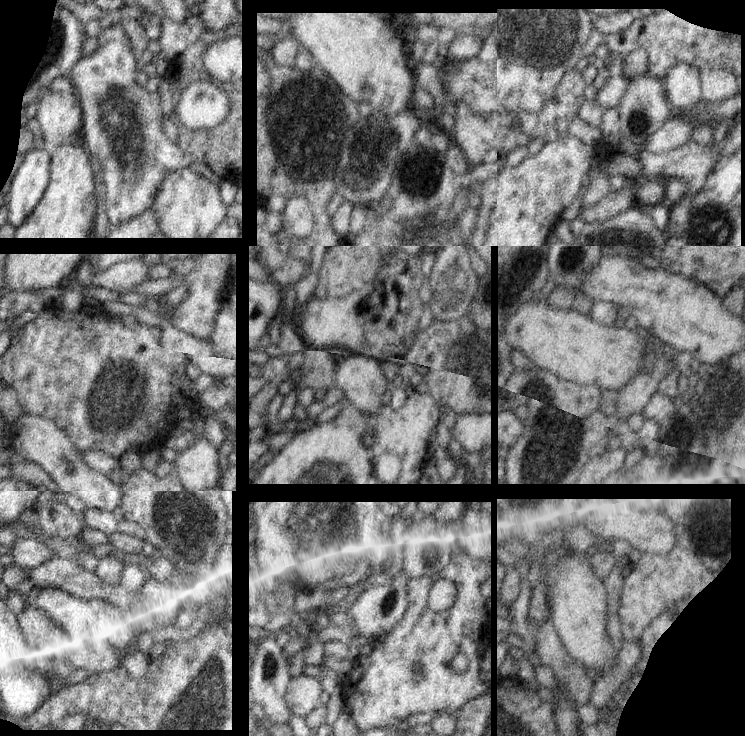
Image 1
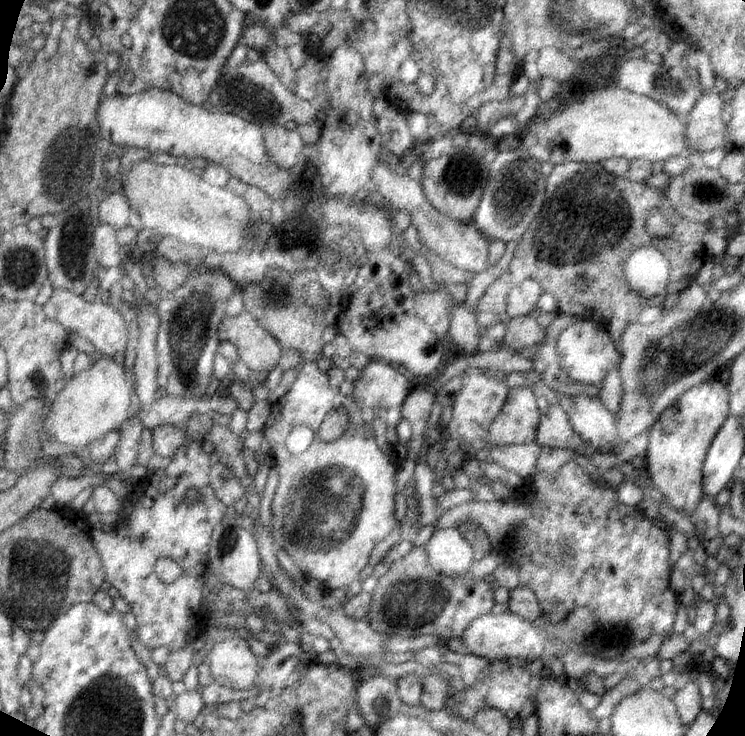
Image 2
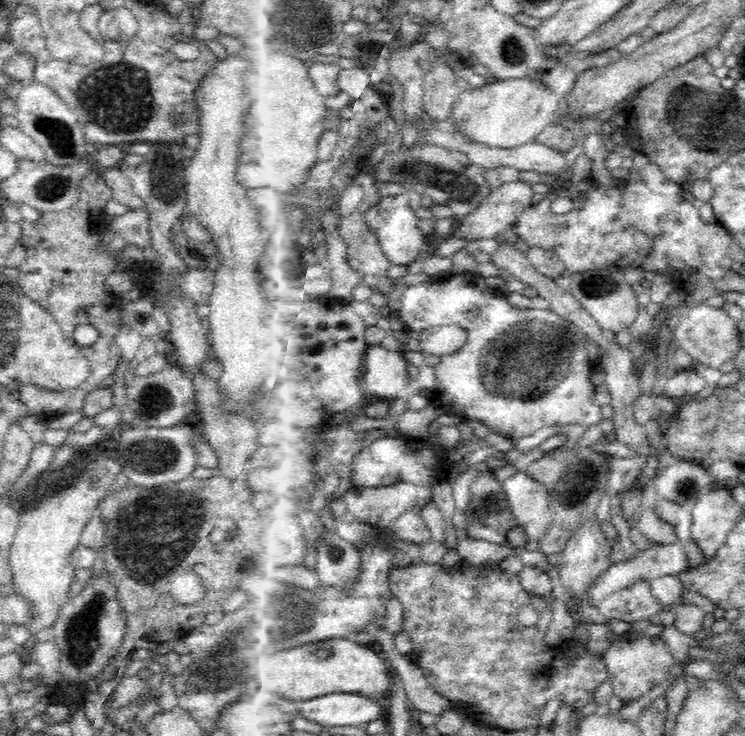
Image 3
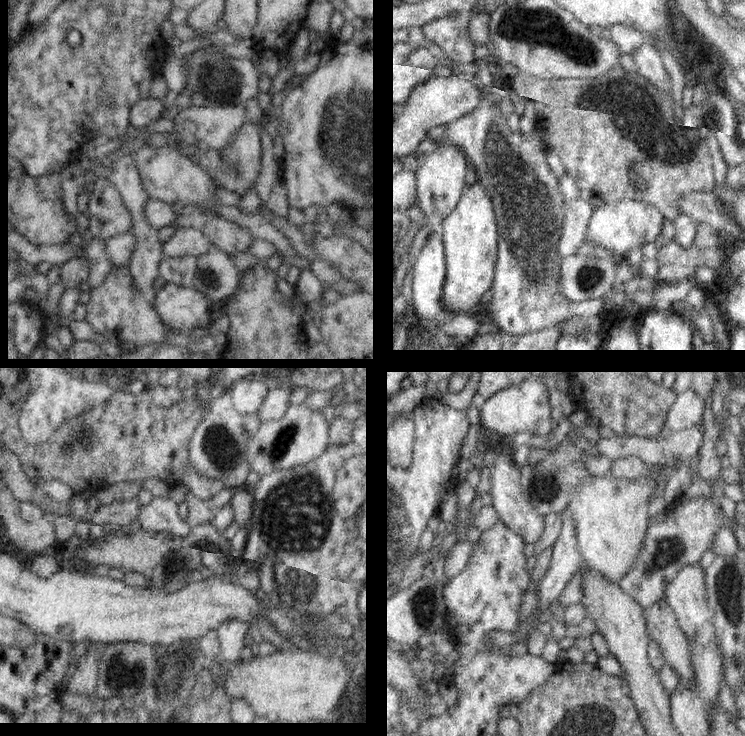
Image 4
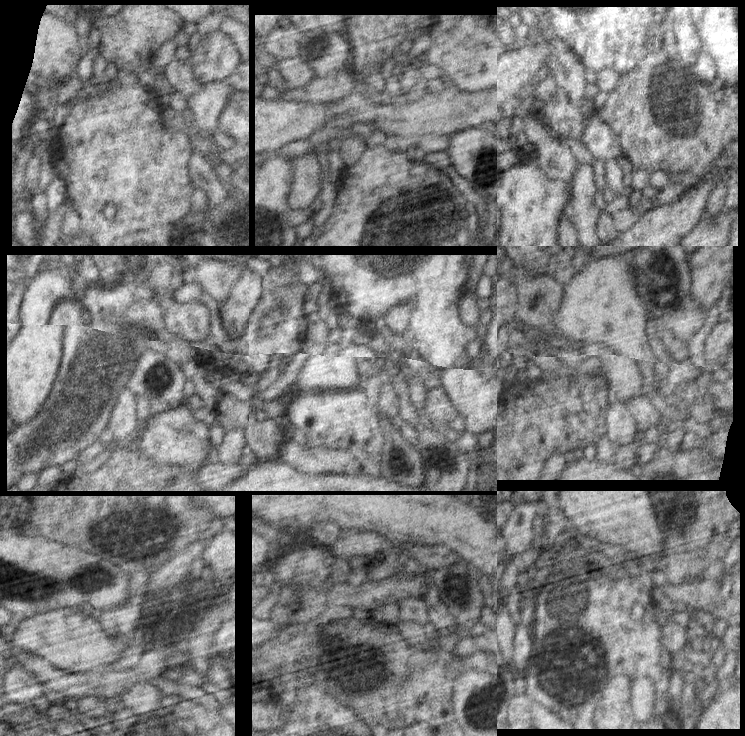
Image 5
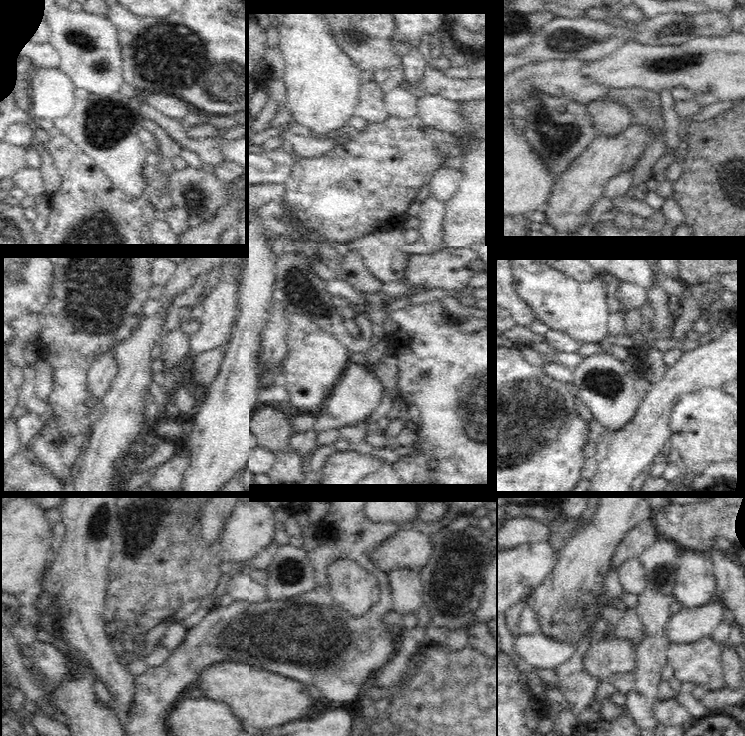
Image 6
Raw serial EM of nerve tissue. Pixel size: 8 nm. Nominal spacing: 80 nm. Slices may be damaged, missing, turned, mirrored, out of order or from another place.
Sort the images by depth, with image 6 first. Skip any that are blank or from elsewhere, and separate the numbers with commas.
6, 5, 4, 3, 2, 1

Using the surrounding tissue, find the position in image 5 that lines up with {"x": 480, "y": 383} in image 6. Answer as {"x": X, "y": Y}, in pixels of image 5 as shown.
{"x": 405, "y": 261}

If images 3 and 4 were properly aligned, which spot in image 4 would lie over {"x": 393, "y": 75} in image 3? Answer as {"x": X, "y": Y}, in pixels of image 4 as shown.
{"x": 673, "y": 431}

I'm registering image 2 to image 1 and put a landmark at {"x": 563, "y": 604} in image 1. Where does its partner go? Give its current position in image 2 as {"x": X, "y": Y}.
{"x": 83, "y": 419}

